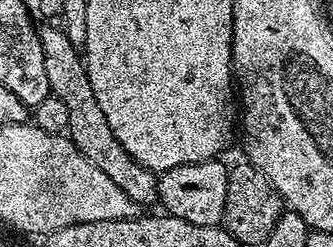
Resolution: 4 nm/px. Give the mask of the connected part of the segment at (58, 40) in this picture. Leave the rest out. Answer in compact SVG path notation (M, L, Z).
M56 27L39 28L42 41L42 57L46 61L46 81L51 94L56 95L70 113L70 121L66 135L72 140L86 157L87 161L102 169L114 184L118 185L130 201L139 205L145 203L155 204L158 199L158 175L157 172L143 167L114 137L110 129L110 121L106 121L106 113L98 105L98 101L92 96L92 86L88 69L84 66L81 52L70 43L69 37L63 29Z

